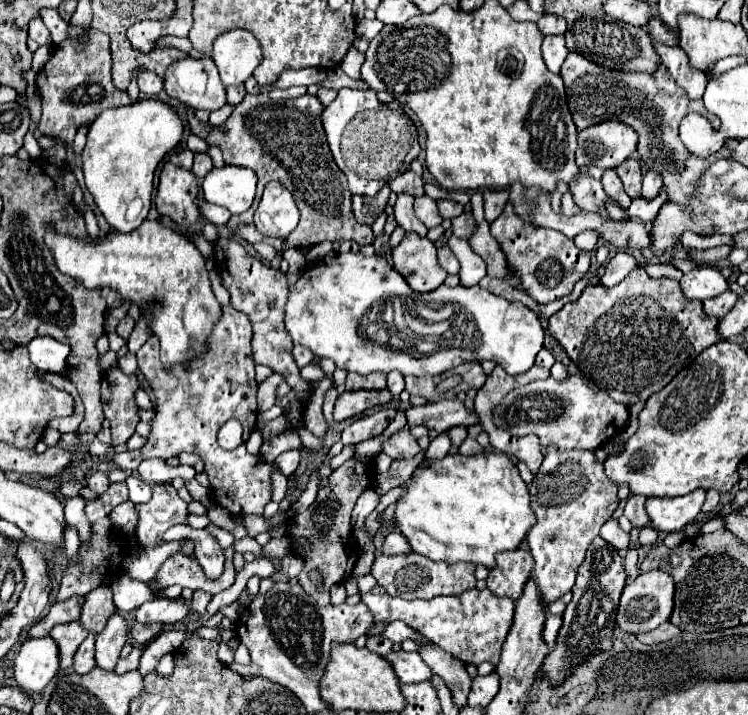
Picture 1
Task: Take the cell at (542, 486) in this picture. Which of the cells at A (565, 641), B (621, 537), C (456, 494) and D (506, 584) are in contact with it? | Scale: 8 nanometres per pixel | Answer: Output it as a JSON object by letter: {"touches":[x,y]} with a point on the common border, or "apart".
{"A":{"touches":[583,561]},"B":{"touches":[603,524]},"C":{"touches":[532,510]},"D":{"touches":[533,561]}}

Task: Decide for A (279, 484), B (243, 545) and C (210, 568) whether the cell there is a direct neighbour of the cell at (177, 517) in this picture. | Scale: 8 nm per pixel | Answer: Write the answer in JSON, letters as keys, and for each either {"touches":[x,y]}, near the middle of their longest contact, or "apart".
{"A":"apart","B":"apart","C":{"touches":[169,528]}}

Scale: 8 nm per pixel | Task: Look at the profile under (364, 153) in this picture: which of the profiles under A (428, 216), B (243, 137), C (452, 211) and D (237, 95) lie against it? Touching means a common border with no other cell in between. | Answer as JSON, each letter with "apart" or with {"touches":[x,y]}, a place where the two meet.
{"A":"apart","B":{"touches":[333,156]},"C":"apart","D":"apart"}

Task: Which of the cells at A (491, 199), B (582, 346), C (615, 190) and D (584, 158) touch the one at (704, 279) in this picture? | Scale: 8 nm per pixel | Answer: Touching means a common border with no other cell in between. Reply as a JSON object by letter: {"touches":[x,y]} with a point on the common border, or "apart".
{"A":"apart","B":{"touches":[685,296]},"C":"apart","D":"apart"}

